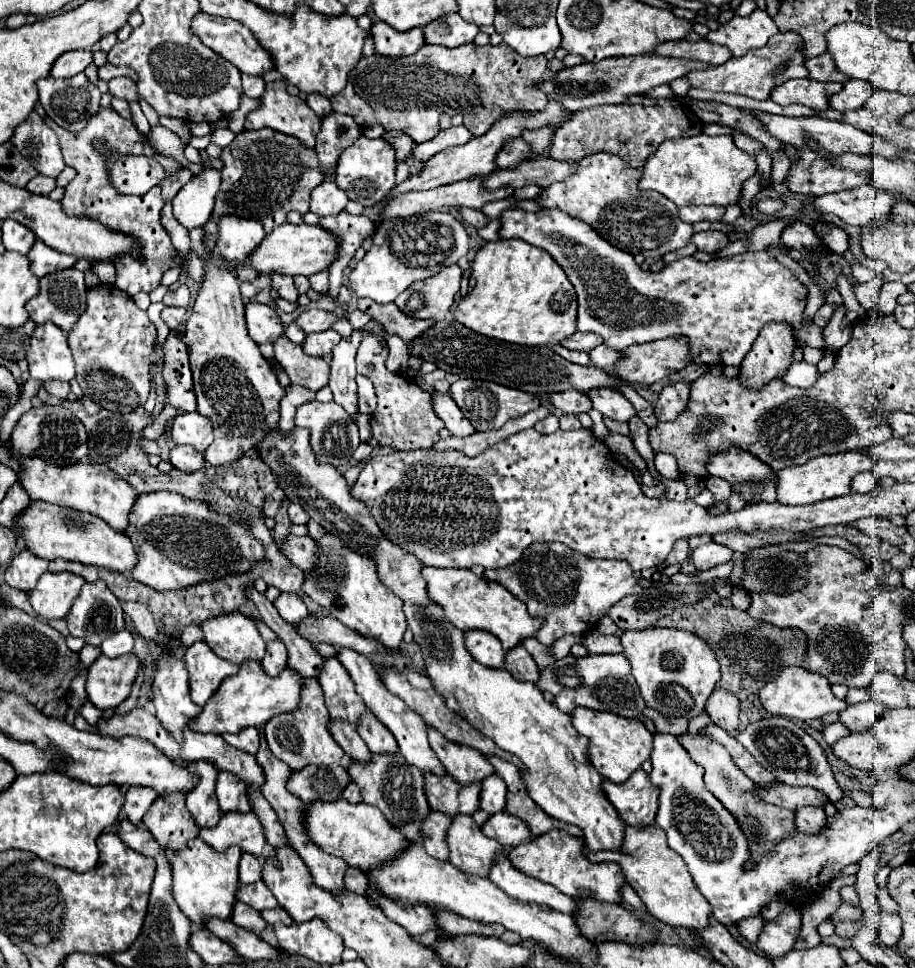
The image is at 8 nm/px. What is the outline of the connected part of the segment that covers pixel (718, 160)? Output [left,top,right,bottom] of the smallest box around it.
[639,134,755,206]

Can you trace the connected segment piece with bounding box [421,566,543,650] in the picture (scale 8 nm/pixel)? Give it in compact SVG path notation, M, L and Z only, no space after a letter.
M423 568L423 578L427 580L427 592L431 600L443 606L447 618L463 632L467 630L485 630L497 636L505 650L513 650L523 644L525 638L535 638L537 630L543 626L543 618L527 614L527 606L517 600L509 590L497 582L487 582L483 576L473 574L471 570L459 568Z

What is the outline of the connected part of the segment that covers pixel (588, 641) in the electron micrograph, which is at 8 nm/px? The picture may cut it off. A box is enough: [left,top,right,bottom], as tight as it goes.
[583,632,623,654]

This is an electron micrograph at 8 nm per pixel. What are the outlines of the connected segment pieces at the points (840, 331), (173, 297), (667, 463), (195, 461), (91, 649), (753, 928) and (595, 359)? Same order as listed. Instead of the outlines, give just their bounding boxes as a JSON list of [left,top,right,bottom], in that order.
[[823,306,851,352],[163,284,189,308],[654,453,679,479],[169,446,205,472],[79,644,101,668],[737,914,763,942],[589,346,619,370]]

